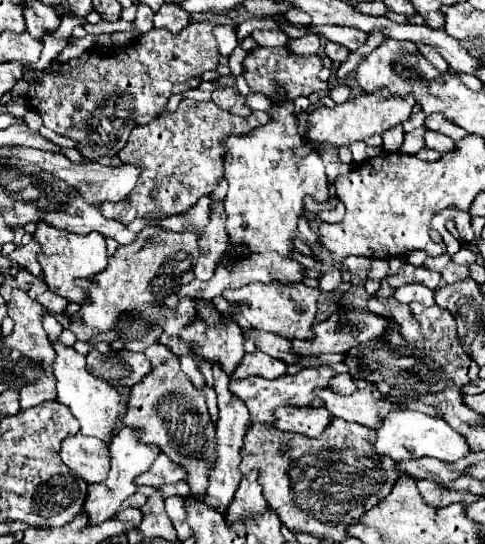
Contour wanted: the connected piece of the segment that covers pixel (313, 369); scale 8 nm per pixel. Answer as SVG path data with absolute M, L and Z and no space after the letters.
M310 366L310 368L304 368L298 374L286 374L286 376L274 378L274 380L266 380L262 376L252 376L252 378L246 378L246 380L232 378L228 388L234 396L242 398L242 402L248 406L252 424L256 424L256 422L274 424L276 422L274 410L278 406L322 406L320 398L316 398L316 394L314 394L314 388L328 386L332 376L334 376L334 372L328 366Z

